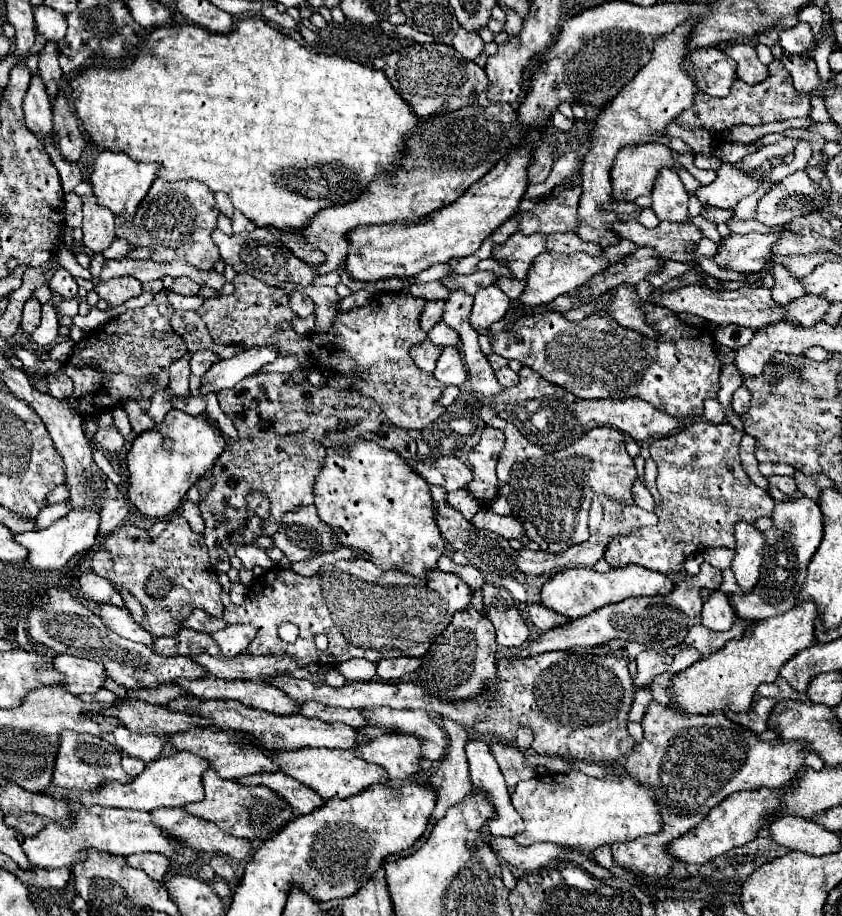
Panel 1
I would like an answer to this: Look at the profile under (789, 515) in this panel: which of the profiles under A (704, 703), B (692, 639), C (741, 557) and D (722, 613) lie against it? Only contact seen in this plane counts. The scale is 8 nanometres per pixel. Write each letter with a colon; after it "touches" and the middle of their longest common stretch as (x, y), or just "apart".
A: touches (775, 615)
B: touches (742, 619)
C: touches (760, 566)
D: touches (732, 606)

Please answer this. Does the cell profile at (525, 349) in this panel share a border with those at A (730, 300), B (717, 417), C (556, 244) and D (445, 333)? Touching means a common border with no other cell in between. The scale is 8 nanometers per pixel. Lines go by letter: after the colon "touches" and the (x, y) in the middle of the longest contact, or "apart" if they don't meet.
A: touches (665, 307)
B: touches (703, 404)
C: apart
D: apart

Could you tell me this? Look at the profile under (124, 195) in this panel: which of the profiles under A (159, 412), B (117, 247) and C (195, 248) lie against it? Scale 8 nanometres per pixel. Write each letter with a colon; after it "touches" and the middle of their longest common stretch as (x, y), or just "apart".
A: apart
B: apart
C: touches (138, 204)

